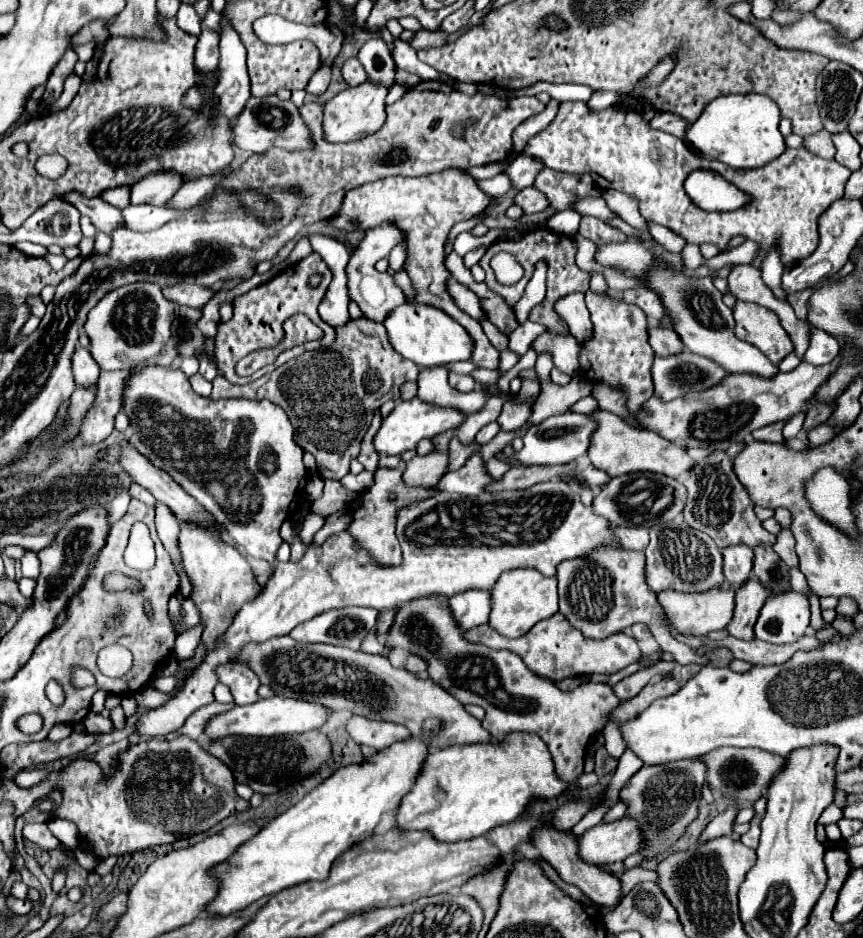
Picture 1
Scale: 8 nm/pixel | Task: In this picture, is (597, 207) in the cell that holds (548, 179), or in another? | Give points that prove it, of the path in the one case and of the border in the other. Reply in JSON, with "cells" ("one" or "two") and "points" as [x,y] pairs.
{"cells":"two","points":[[571,209],[571,205],[573,204],[573,201],[575,199],[585,197],[601,197]]}

